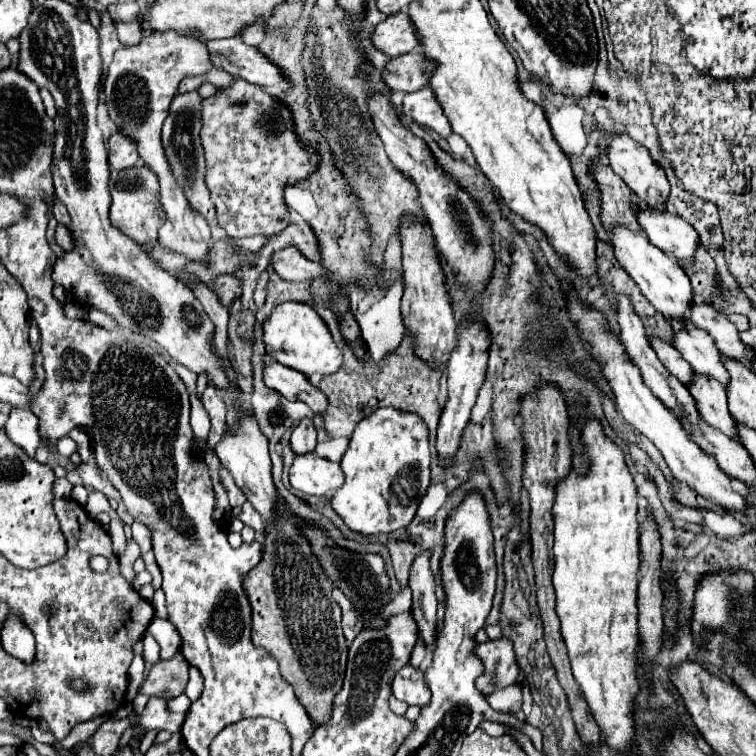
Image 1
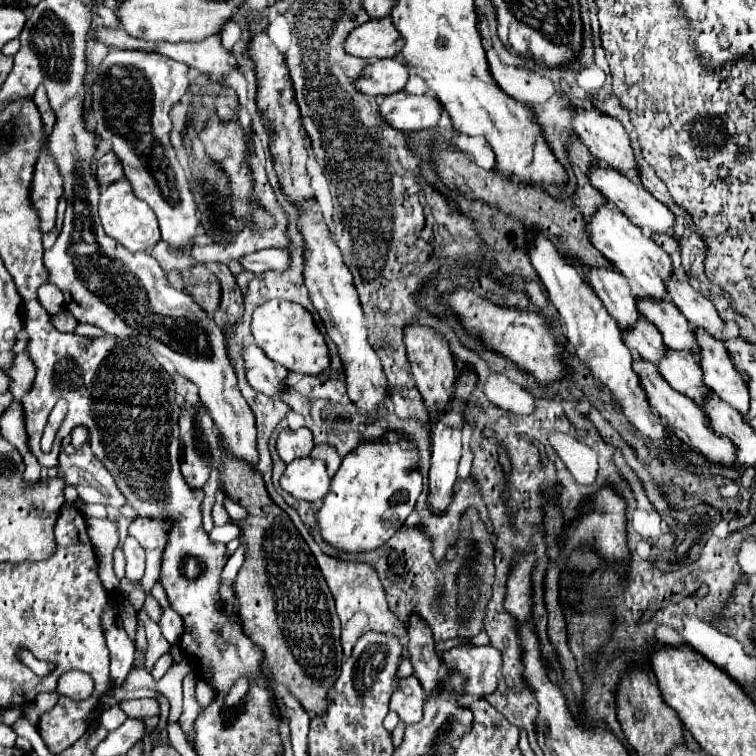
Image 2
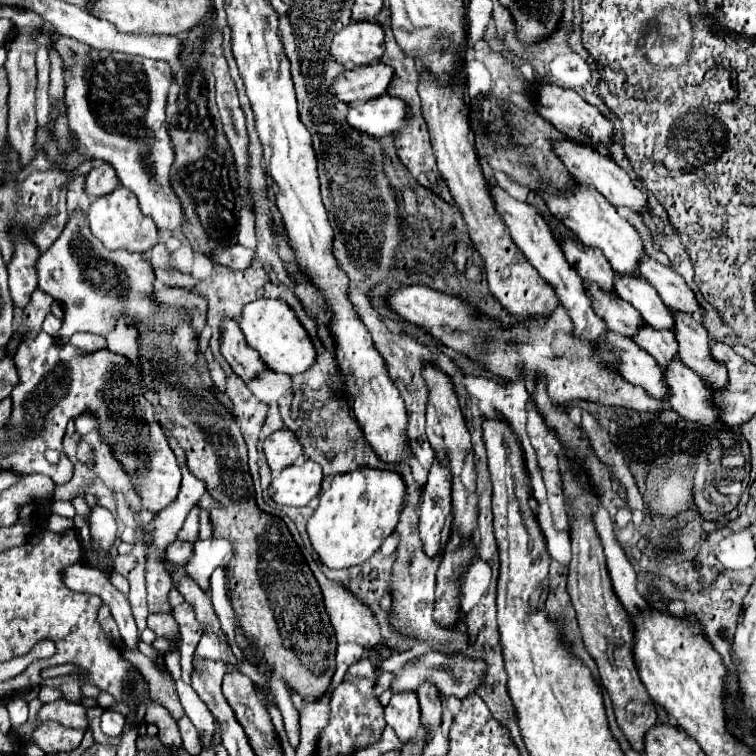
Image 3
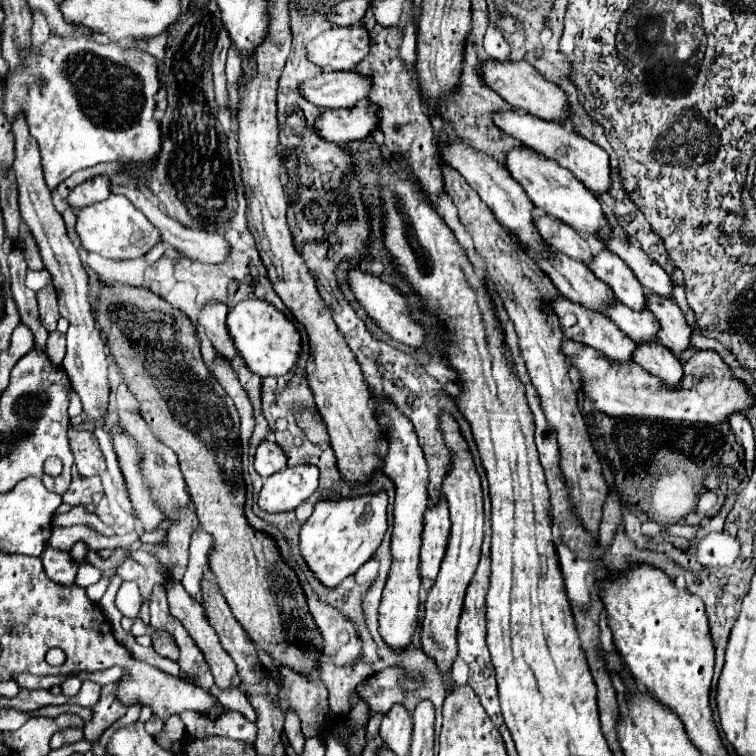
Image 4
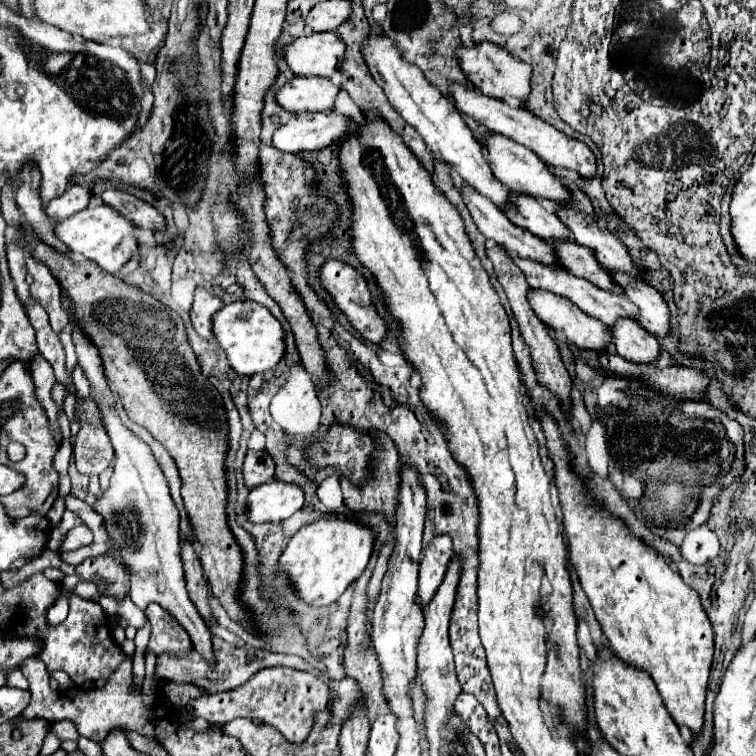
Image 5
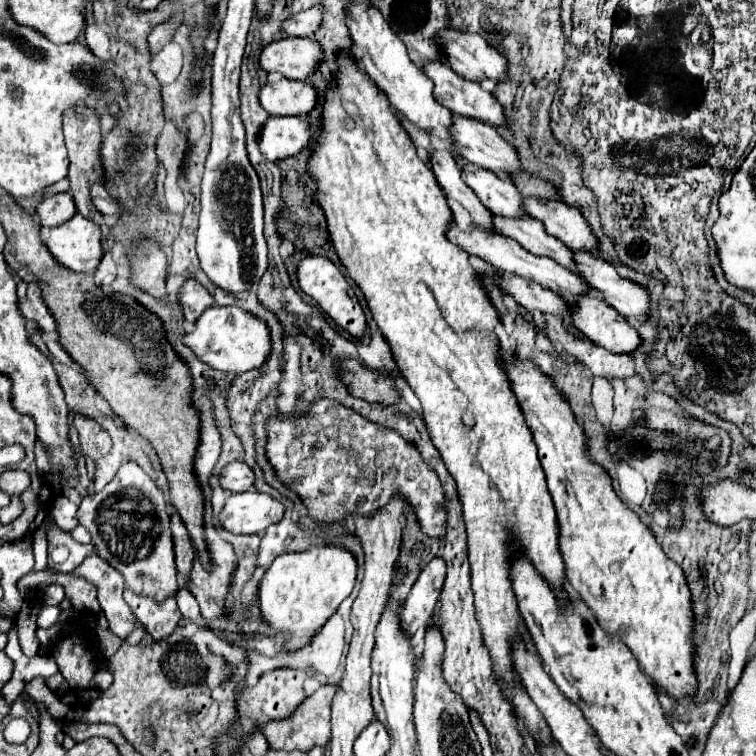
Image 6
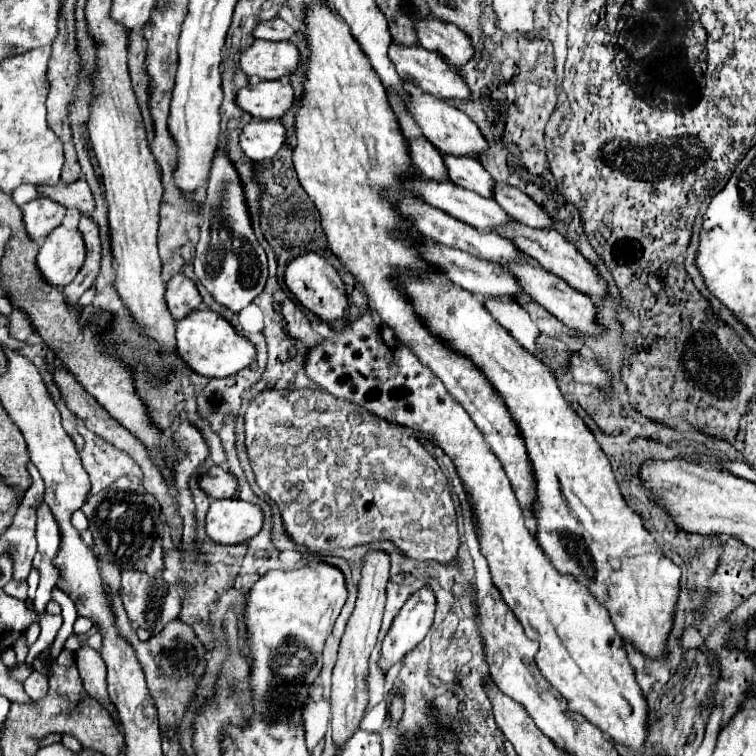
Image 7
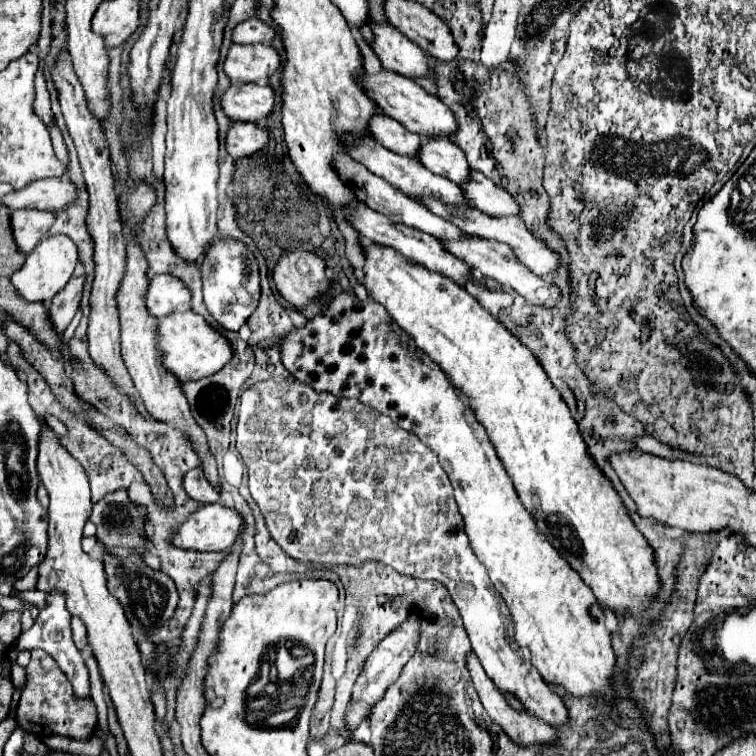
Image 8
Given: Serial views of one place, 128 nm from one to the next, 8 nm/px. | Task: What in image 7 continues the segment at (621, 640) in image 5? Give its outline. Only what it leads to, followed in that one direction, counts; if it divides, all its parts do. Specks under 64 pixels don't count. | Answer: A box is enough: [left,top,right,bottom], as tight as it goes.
[400,274,680,660]

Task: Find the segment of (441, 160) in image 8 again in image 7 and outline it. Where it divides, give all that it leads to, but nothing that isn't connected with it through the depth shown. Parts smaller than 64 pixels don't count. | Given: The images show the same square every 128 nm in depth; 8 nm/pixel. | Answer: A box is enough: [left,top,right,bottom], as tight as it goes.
[444,156,494,198]

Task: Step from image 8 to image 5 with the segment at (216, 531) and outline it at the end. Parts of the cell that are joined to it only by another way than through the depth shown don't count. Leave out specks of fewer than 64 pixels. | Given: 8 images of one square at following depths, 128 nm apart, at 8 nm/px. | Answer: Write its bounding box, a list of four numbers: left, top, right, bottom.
[248,480,304,522]

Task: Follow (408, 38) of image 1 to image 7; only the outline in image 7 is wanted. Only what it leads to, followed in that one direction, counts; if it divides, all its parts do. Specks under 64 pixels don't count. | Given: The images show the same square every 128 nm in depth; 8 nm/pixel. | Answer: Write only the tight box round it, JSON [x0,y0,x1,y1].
[240,40,300,80]

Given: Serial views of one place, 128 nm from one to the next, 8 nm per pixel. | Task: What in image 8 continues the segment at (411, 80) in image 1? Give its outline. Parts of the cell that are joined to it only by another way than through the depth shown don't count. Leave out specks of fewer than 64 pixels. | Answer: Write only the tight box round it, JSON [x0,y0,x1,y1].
[222,84,274,122]

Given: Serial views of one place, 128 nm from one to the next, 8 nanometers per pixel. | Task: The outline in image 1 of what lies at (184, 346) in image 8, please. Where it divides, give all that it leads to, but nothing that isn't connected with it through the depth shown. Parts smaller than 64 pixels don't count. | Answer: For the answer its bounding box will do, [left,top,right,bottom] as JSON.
[264,302,342,376]

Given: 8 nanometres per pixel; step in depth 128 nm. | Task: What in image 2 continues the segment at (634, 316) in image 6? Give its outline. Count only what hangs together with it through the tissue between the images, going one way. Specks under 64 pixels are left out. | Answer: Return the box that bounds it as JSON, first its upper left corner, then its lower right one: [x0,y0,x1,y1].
[696,328,750,416]

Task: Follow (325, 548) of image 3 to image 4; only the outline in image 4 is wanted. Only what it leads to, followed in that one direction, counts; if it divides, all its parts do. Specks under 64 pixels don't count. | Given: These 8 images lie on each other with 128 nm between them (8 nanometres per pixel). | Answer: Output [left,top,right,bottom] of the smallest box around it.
[300,488,388,586]

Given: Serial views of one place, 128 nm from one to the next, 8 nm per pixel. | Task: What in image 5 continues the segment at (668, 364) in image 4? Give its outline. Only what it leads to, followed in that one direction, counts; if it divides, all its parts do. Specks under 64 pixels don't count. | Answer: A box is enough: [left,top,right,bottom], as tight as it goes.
[612,320,660,364]

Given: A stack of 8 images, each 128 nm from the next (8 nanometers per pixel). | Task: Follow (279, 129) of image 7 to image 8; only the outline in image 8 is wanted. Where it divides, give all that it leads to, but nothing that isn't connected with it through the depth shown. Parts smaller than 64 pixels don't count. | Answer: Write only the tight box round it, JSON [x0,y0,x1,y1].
[226,122,270,160]

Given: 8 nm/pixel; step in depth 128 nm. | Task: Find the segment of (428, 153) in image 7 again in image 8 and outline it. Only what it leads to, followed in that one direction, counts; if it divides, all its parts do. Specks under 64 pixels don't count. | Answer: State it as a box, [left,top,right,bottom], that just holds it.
[372,112,422,158]

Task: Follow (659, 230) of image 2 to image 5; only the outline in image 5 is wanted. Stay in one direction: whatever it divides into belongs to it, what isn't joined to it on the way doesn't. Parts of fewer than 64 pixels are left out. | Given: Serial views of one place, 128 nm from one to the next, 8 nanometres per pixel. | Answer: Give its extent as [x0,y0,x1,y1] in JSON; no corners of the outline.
[452,88,598,178]

